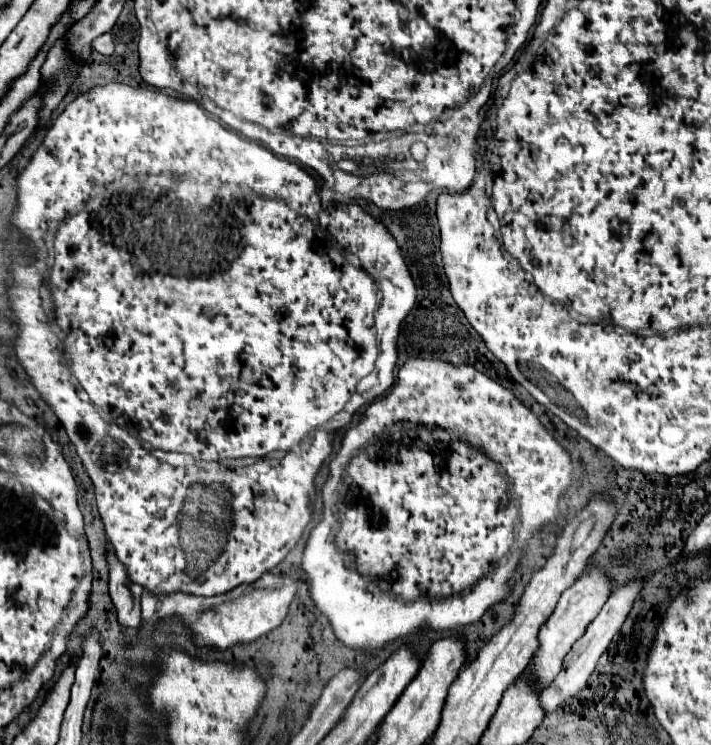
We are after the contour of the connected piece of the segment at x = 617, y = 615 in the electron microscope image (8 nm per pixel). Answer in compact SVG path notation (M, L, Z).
M633 581L633 583L629 583L629 585L621 587L621 589L617 589L615 593L611 593L609 599L607 599L607 603L605 603L603 609L599 611L599 615L589 623L585 635L573 643L571 651L569 651L567 657L563 659L563 669L561 669L561 673L559 673L559 675L553 679L553 683L539 695L539 703L543 705L543 711L545 711L547 715L551 715L555 709L559 709L559 705L563 705L565 699L575 697L579 691L583 691L583 689L587 687L587 681L589 681L591 673L595 671L599 657L603 655L603 651L607 651L607 647L611 645L613 635L621 629L625 617L629 615L631 605L633 605L633 601L635 601L635 597L637 597L641 585L643 585L641 581Z

